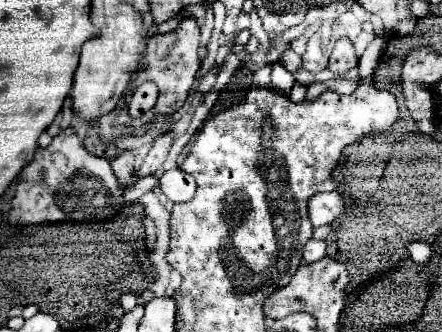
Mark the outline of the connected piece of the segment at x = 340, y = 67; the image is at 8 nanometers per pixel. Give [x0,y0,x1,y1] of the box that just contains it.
[331,40,358,75]

